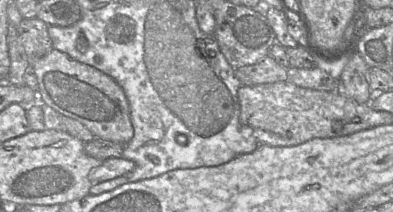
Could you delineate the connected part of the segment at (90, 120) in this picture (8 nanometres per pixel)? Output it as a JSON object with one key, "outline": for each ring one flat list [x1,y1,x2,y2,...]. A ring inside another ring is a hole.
{"outline":[[56,49,37,60,32,60,31,68,38,82,38,102,46,103,58,113,79,121,97,139,122,144,131,141,134,130,130,106,123,89,113,78]]}

